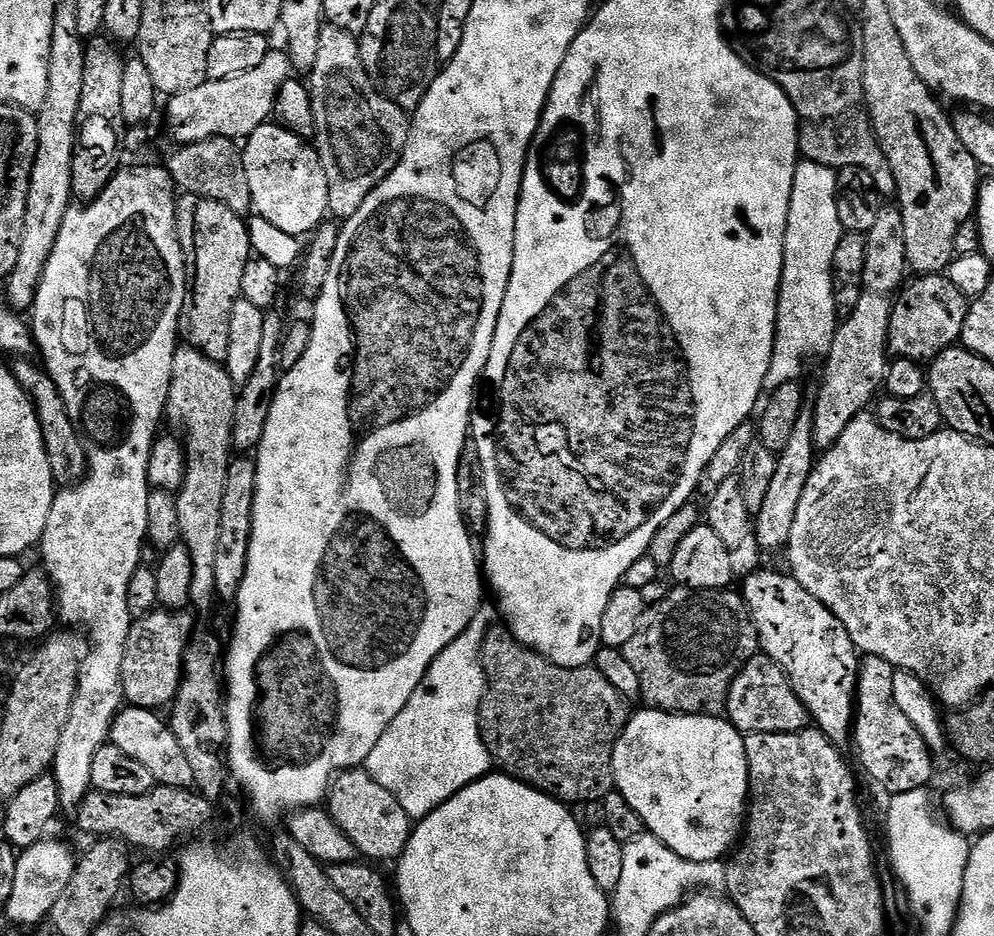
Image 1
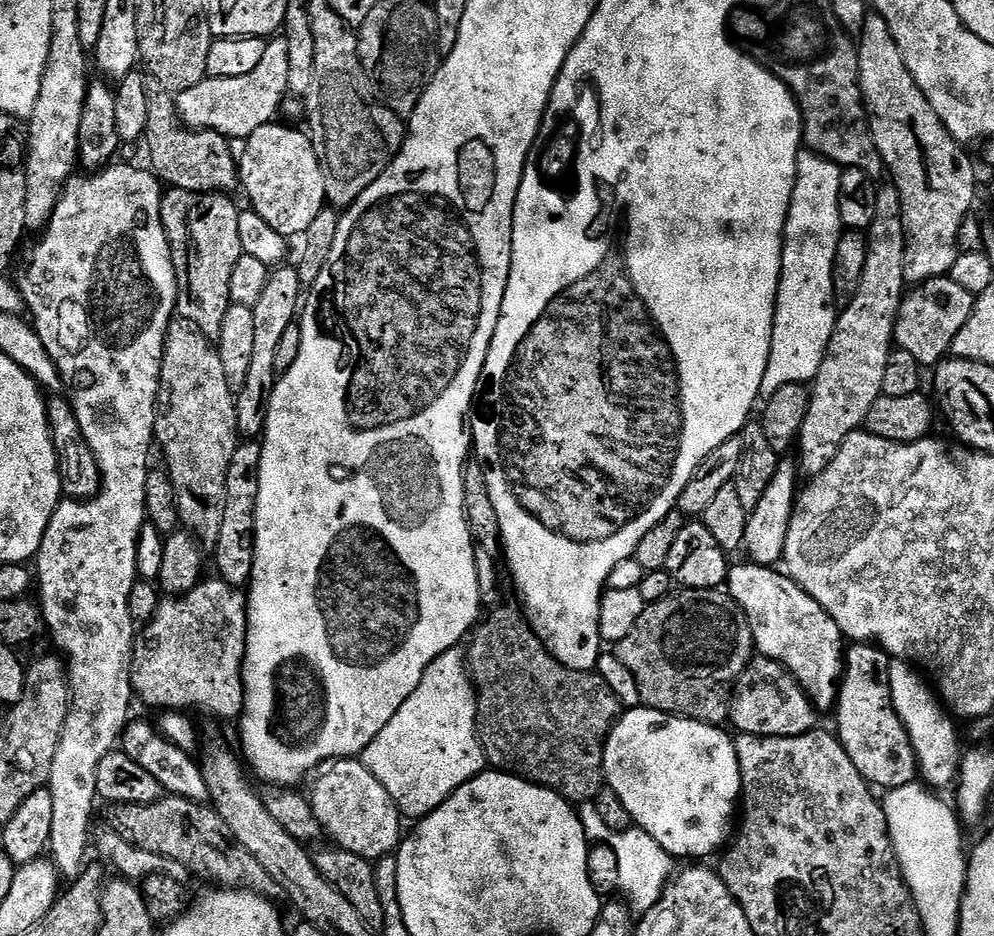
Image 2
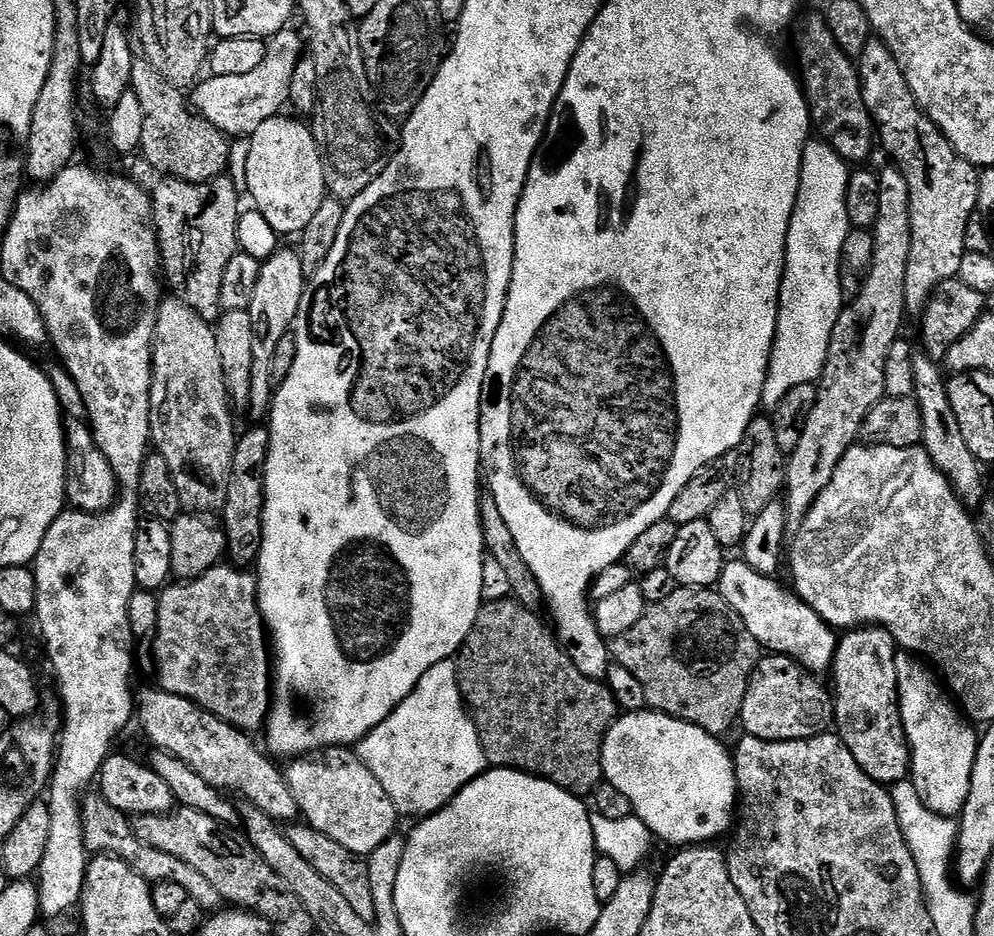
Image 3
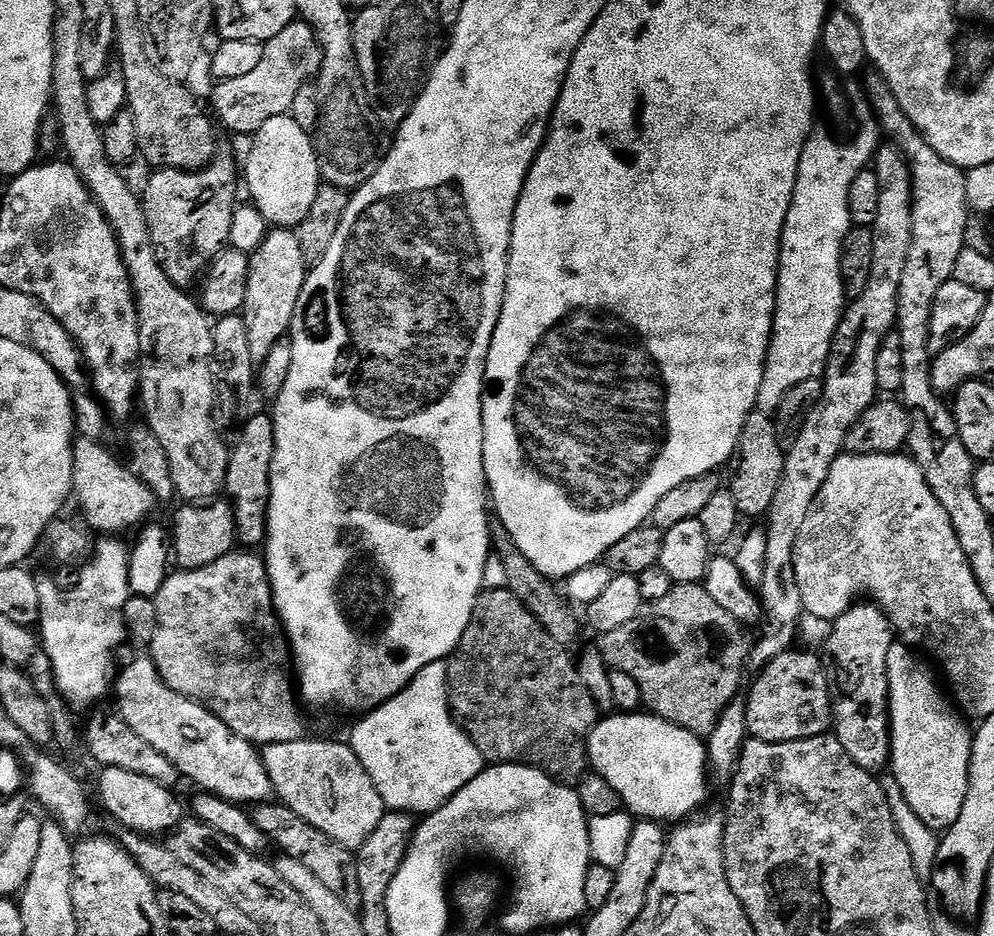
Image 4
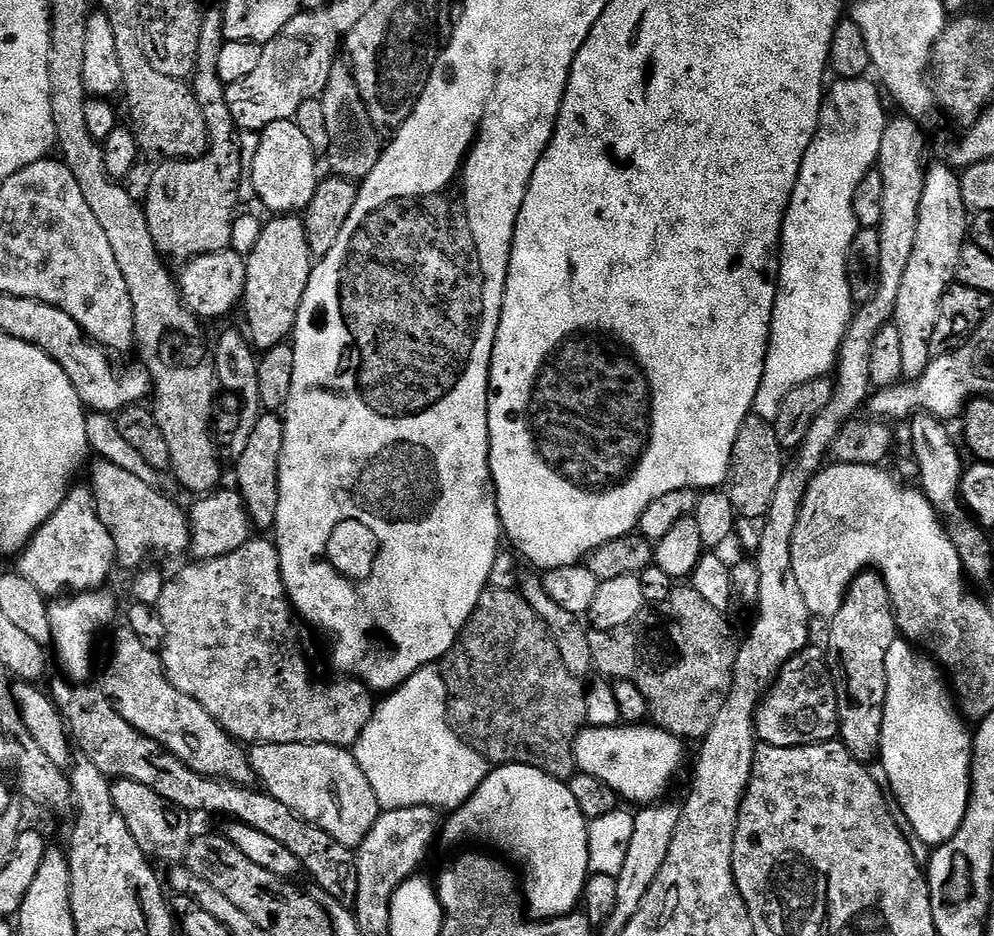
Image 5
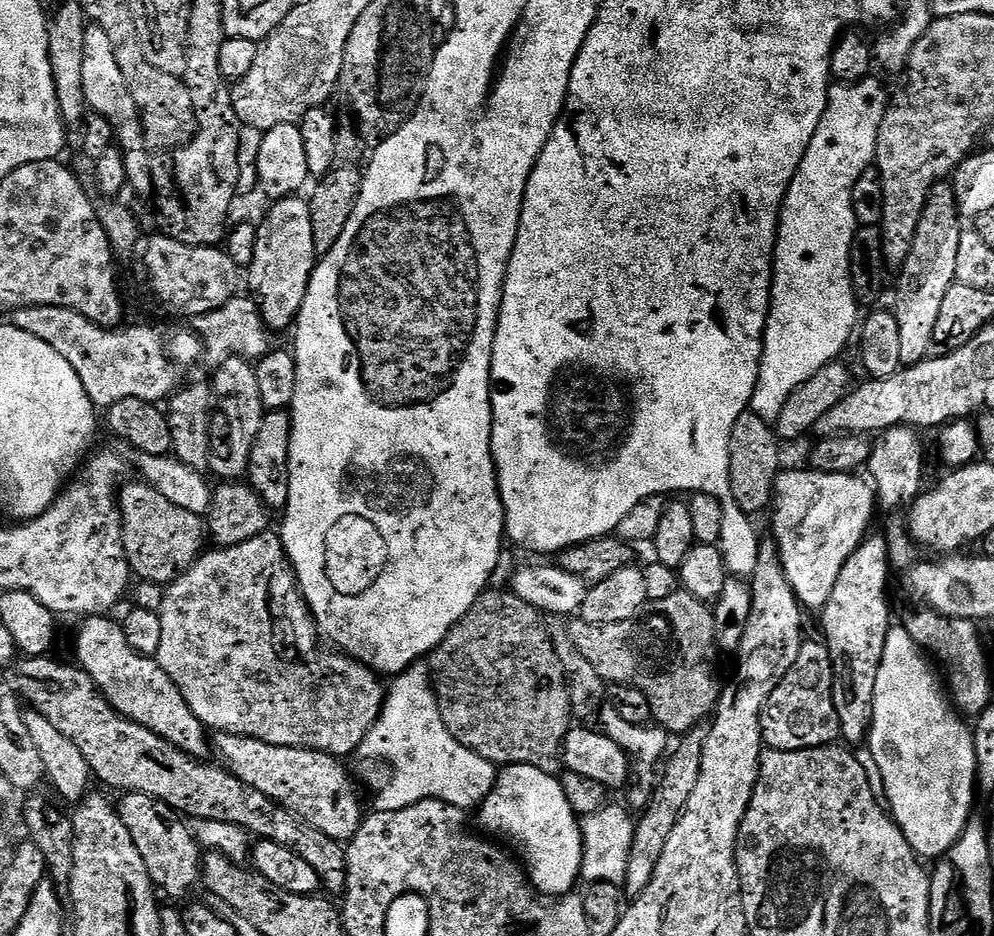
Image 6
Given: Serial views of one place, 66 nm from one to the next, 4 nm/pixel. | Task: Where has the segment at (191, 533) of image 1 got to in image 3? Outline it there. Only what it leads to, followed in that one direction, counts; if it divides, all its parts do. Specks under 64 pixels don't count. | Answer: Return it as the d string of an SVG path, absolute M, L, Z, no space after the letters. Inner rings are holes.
M165 299L156 315L152 339L150 444L170 465L185 513L219 513L226 502L238 439L228 406L215 327L183 299Z

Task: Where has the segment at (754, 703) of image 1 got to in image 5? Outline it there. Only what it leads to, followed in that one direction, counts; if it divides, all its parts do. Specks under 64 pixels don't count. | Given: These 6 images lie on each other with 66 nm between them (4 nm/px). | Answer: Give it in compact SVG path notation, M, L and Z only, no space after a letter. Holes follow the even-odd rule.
M823 647L803 648L794 658L790 658L790 662L786 662L756 709L756 735L770 748L821 744L839 737L840 715L836 705L836 687Z

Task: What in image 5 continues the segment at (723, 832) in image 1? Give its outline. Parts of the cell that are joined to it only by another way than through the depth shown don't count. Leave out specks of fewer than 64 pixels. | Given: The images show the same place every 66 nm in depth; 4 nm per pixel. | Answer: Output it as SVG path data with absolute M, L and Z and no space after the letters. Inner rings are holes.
M643 724L597 728L585 726L572 741L572 757L579 771L598 778L610 786L617 797L637 800L640 806L656 802L668 788L672 775L684 760L685 741L663 732L661 728Z

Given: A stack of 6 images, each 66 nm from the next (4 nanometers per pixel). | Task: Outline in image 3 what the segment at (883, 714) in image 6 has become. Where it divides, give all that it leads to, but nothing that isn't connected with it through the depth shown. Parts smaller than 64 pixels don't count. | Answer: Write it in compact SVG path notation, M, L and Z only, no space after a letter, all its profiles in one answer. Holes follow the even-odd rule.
M897 655L896 691L900 693L900 717L904 733L908 735L908 750L912 753L911 782L930 810L940 816L959 817L970 786L972 760L976 757L977 729L946 695L933 669L915 655Z

